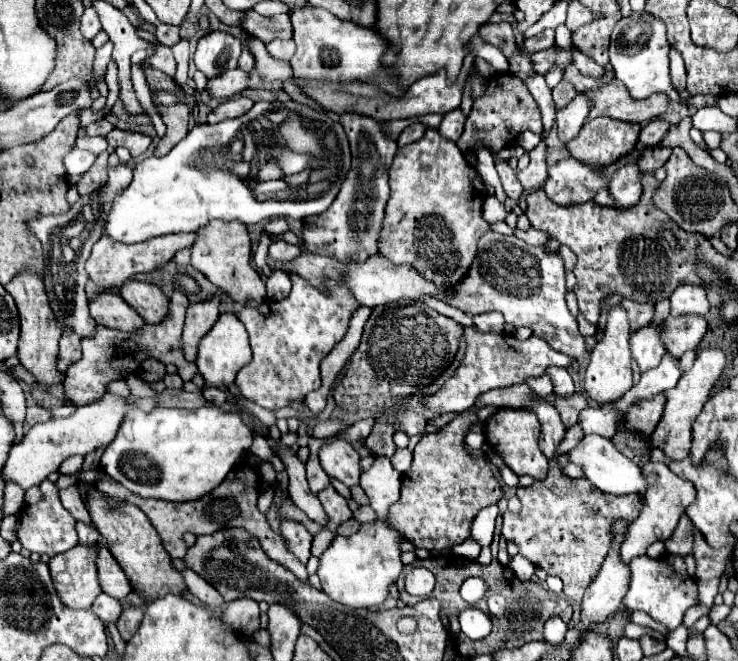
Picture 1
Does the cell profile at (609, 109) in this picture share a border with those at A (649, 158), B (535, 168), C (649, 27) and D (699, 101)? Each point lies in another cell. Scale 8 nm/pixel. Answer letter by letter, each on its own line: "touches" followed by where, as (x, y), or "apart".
A: apart
B: apart
C: touches (643, 97)
D: apart

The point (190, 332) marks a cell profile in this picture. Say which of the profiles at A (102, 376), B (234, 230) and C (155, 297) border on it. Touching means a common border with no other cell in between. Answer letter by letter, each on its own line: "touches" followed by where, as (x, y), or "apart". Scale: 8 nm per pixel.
A: touches (182, 334)
B: touches (223, 289)
C: apart

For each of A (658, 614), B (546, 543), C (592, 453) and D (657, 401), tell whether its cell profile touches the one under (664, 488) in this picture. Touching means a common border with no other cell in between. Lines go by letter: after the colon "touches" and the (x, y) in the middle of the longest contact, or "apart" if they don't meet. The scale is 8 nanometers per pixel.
A: touches (636, 556)
B: touches (640, 510)
C: touches (646, 481)
D: apart

